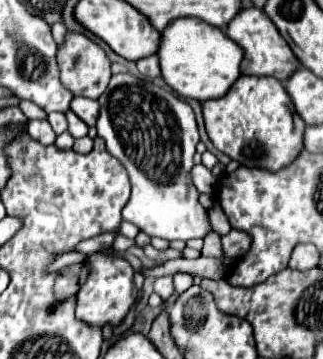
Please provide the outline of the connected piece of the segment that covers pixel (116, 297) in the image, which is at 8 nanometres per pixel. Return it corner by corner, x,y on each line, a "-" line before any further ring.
96,252
92,256
88,256
86,260
88,268
90,268
90,274
84,282
84,286
80,288
78,292
78,306
76,306
76,316
88,324
94,324
94,326
104,326
104,324
112,324
112,326
118,326
128,308
134,304
136,300
136,294
134,292
134,282
132,282
132,276
134,276
134,270
130,266
128,260
120,258
120,256
114,256
114,254
102,254
102,252

